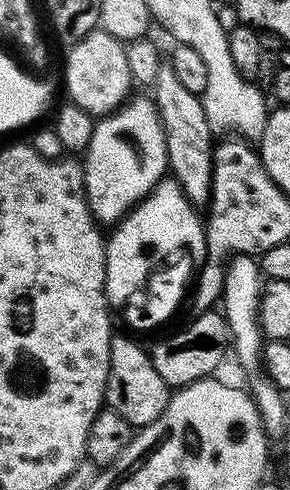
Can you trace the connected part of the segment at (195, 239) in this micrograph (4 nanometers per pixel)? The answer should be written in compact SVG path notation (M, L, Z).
M168 176L159 182L126 217L115 223L116 230L106 238L104 255L106 256L106 280L104 294L108 302L124 302L128 294L132 294L132 286L140 286L140 278L148 274L148 266L164 254L164 250L172 250L172 246L180 246L180 242L196 246L196 258L208 257L208 242L204 238L205 223L198 215L197 207L182 192L176 179Z

